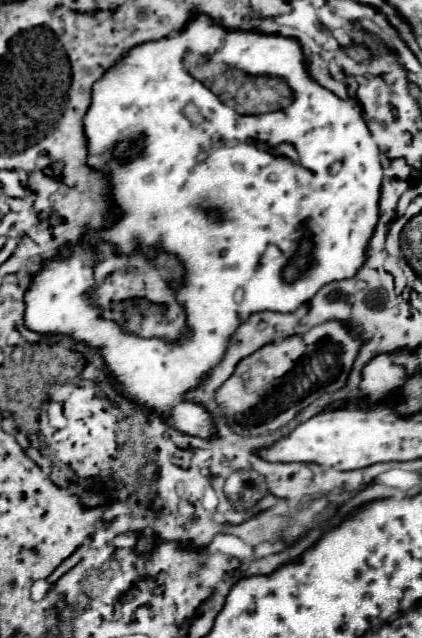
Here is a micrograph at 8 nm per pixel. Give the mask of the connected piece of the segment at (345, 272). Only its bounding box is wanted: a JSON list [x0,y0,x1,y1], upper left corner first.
[24,16,382,436]

